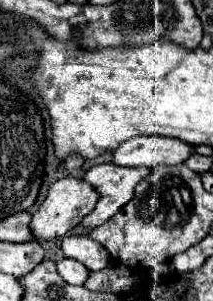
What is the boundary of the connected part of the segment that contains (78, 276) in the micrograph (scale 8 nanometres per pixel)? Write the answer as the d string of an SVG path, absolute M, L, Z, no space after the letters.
M63 258L61 262L57 262L57 270L67 284L83 284L89 276L89 270L73 258Z

